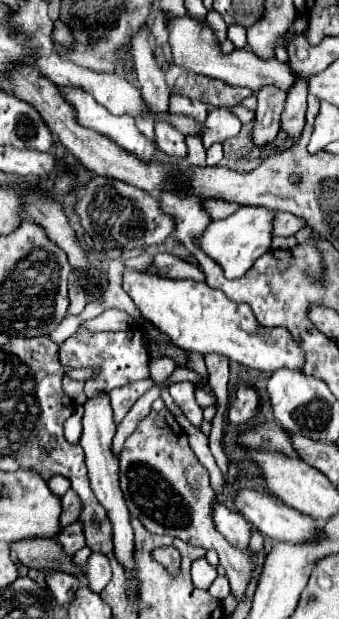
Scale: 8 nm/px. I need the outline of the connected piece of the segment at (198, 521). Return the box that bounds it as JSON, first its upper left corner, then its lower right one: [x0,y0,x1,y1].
[120,409,256,603]

